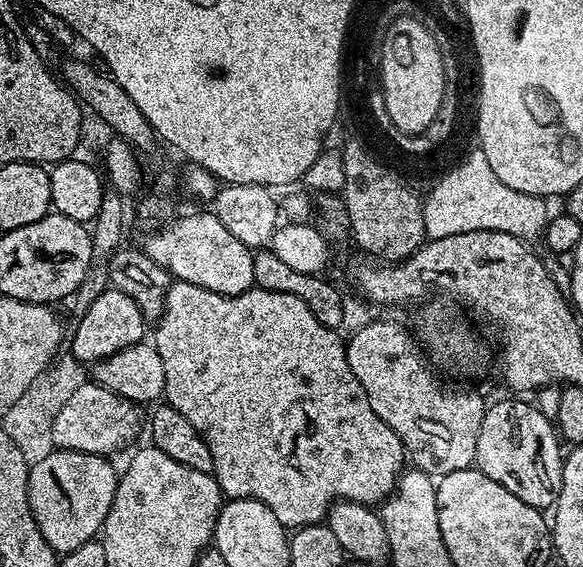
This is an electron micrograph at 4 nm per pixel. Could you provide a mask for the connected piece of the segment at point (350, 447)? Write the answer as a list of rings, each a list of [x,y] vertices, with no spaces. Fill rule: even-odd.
[[[176,280],[168,288],[164,312],[160,315],[160,319],[155,321],[154,328],[156,328],[154,343],[158,354],[162,354],[162,367],[166,370],[166,386],[164,387],[163,399],[174,410],[178,410],[178,414],[182,414],[182,418],[186,418],[186,422],[190,422],[190,426],[194,426],[194,430],[198,430],[198,434],[202,434],[206,446],[210,446],[210,458],[212,459],[211,475],[216,477],[221,493],[228,500],[257,500],[262,502],[266,506],[270,506],[270,511],[277,516],[278,522],[282,522],[285,528],[295,530],[307,524],[321,523],[328,515],[329,505],[338,500],[353,500],[355,503],[379,506],[395,492],[396,482],[399,480],[401,472],[405,471],[406,468],[406,453],[402,442],[398,438],[398,434],[394,434],[394,430],[390,430],[390,426],[386,426],[386,422],[382,422],[382,418],[378,418],[378,414],[374,414],[374,410],[370,407],[370,398],[366,398],[366,390],[362,390],[362,382],[358,382],[358,378],[354,378],[354,370],[350,370],[348,350],[342,336],[340,340],[339,335],[341,333],[337,329],[322,326],[322,322],[318,322],[318,318],[314,318],[314,314],[310,314],[310,306],[306,306],[306,302],[302,302],[302,298],[294,298],[294,294],[271,292],[259,286],[253,286],[248,291],[237,296],[223,296],[214,290],[206,290],[202,286],[194,286],[190,282]]]

